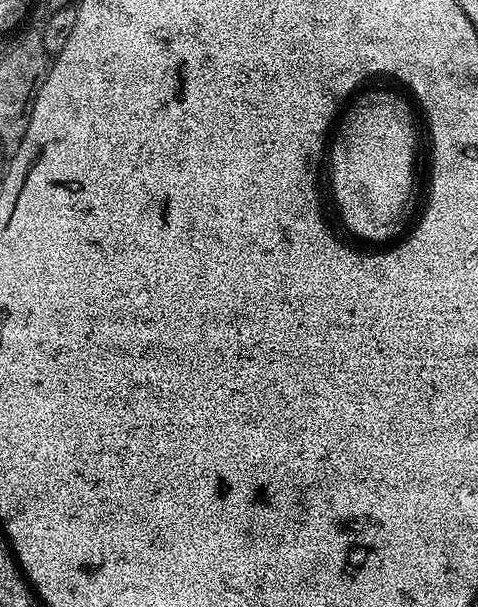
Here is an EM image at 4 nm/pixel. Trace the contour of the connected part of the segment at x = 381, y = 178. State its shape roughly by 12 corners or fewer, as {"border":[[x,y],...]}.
{"border":[[366,97],[328,149],[360,240],[403,236],[414,205],[406,105]]}

